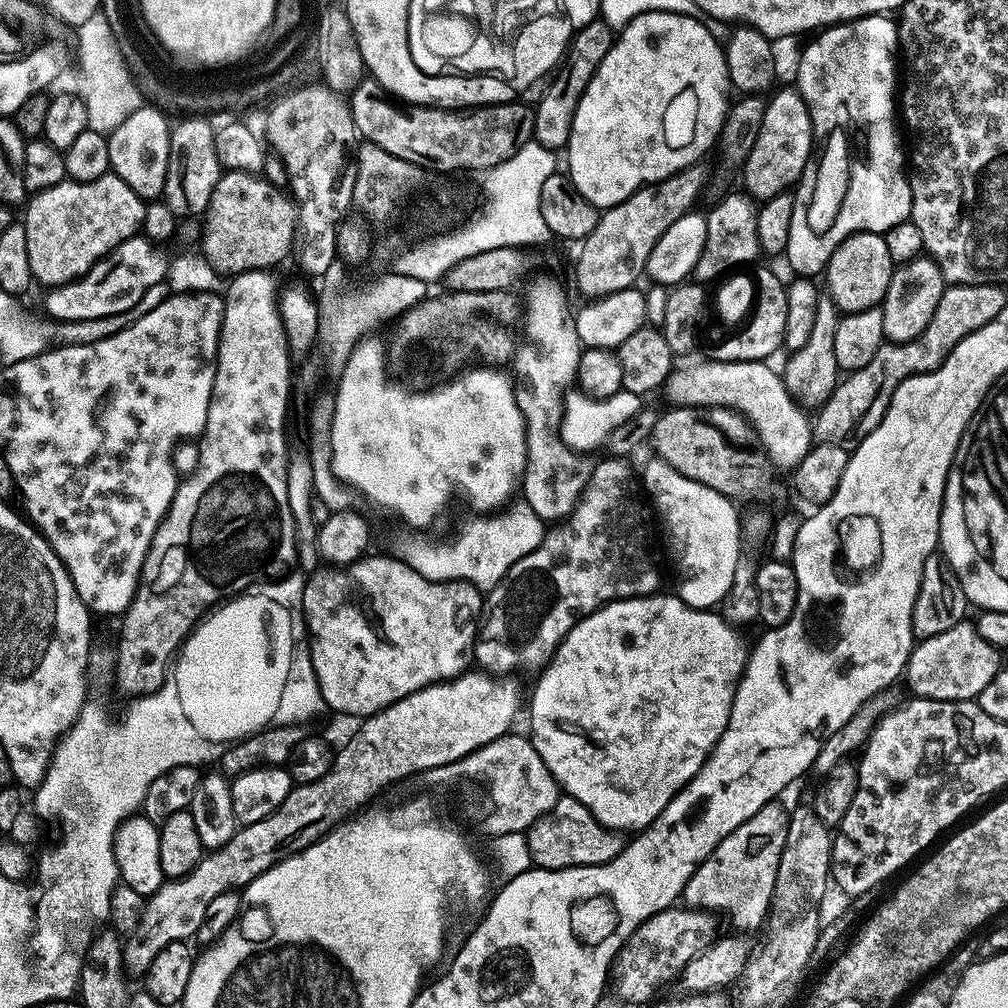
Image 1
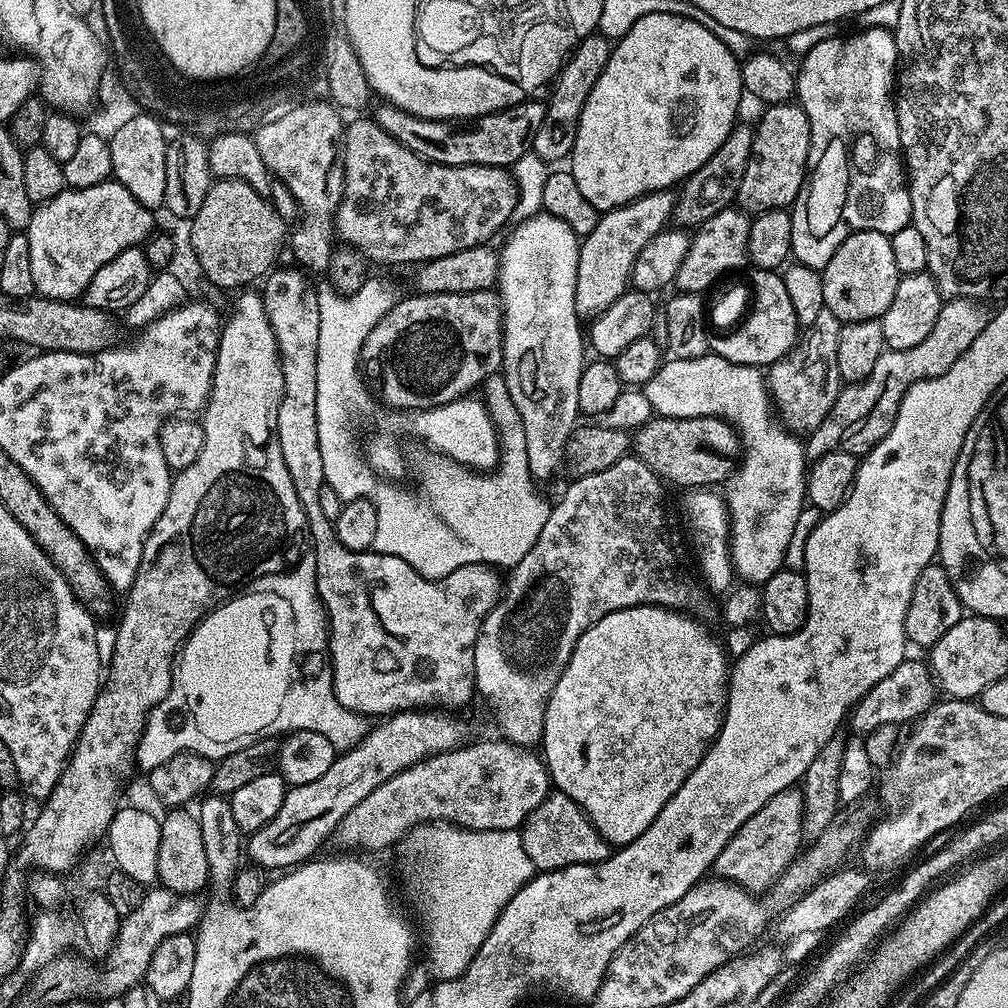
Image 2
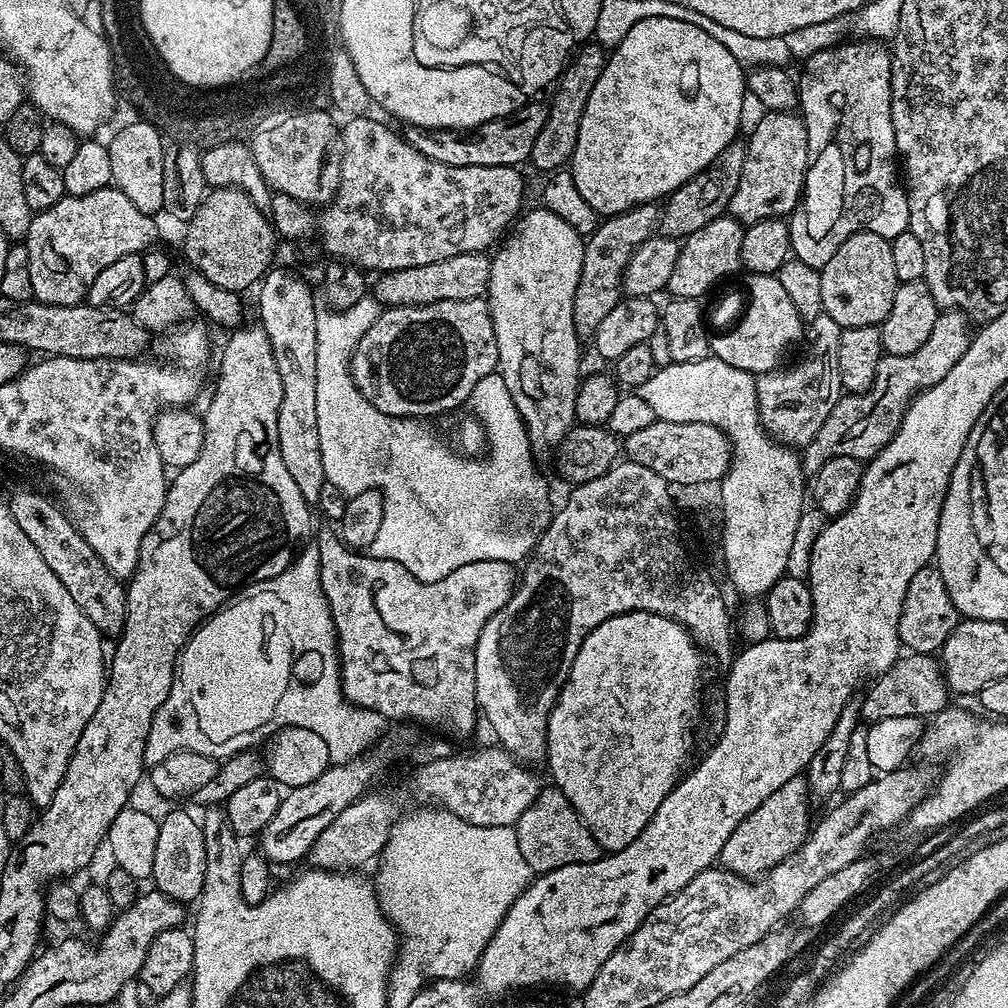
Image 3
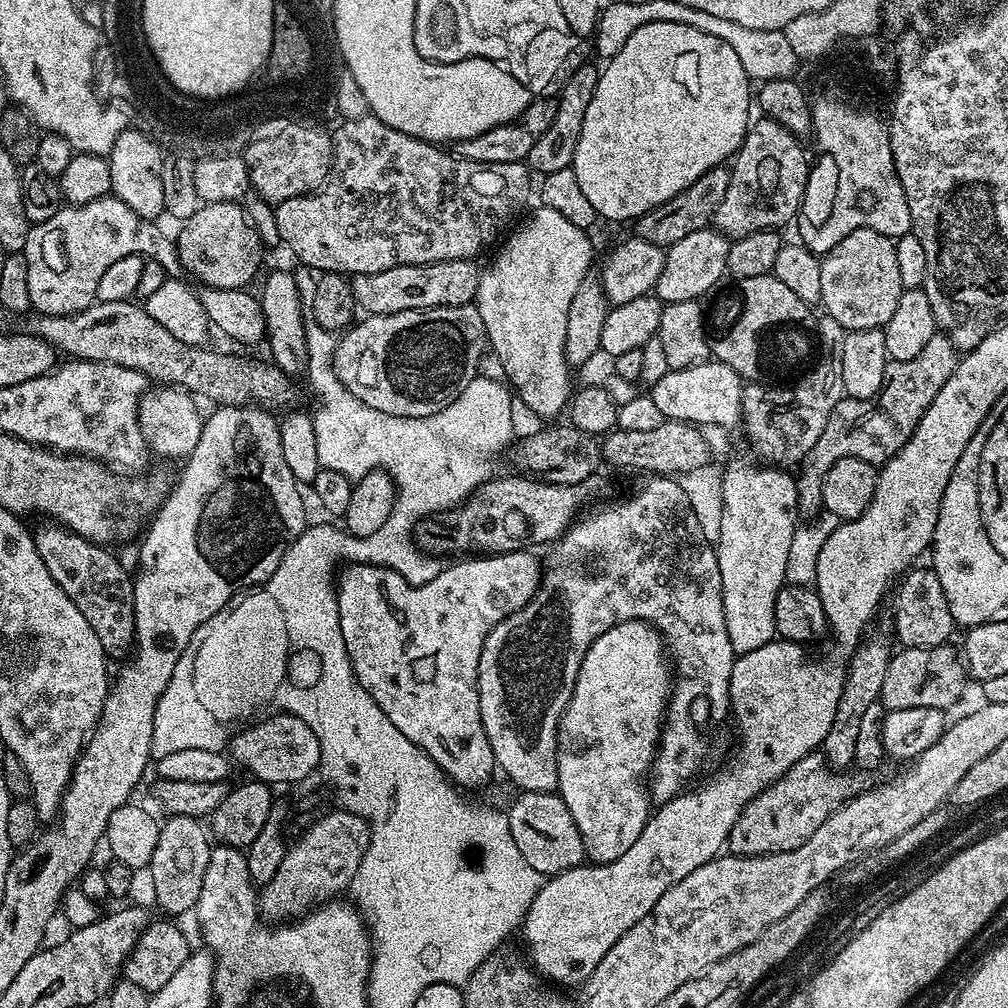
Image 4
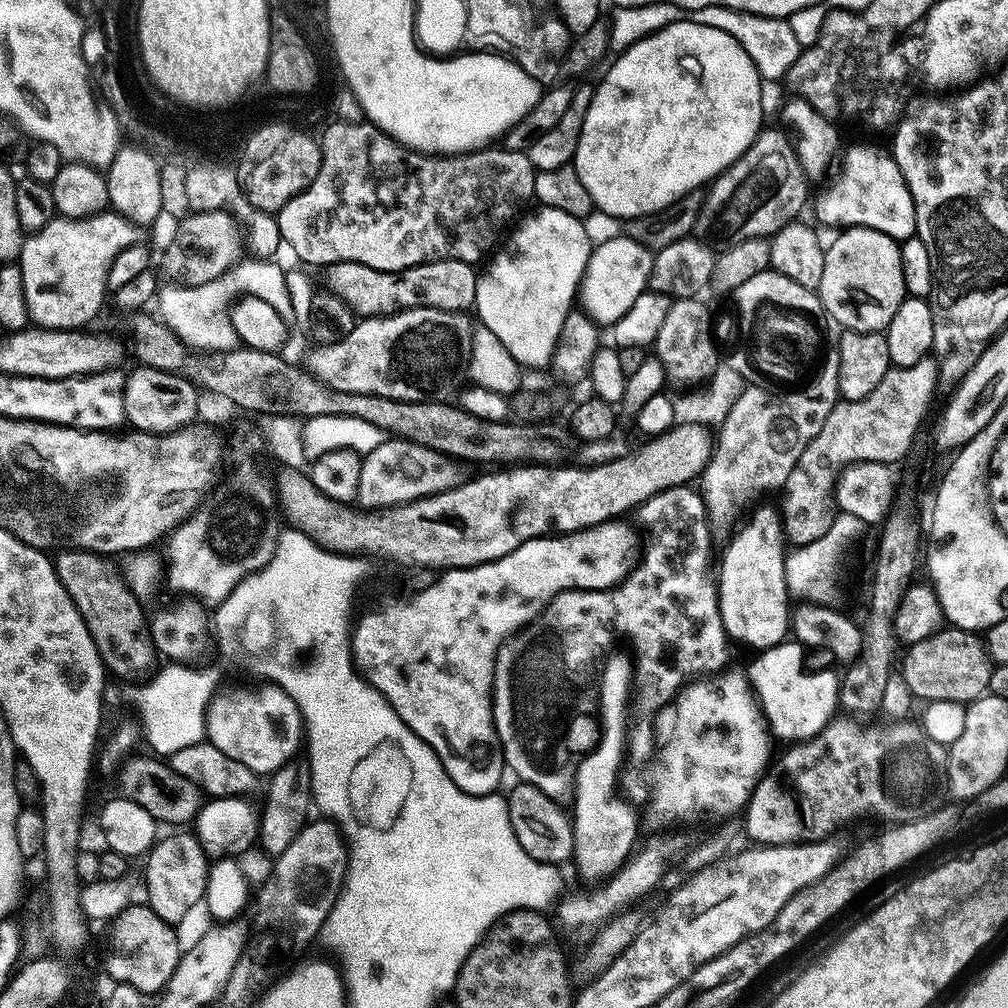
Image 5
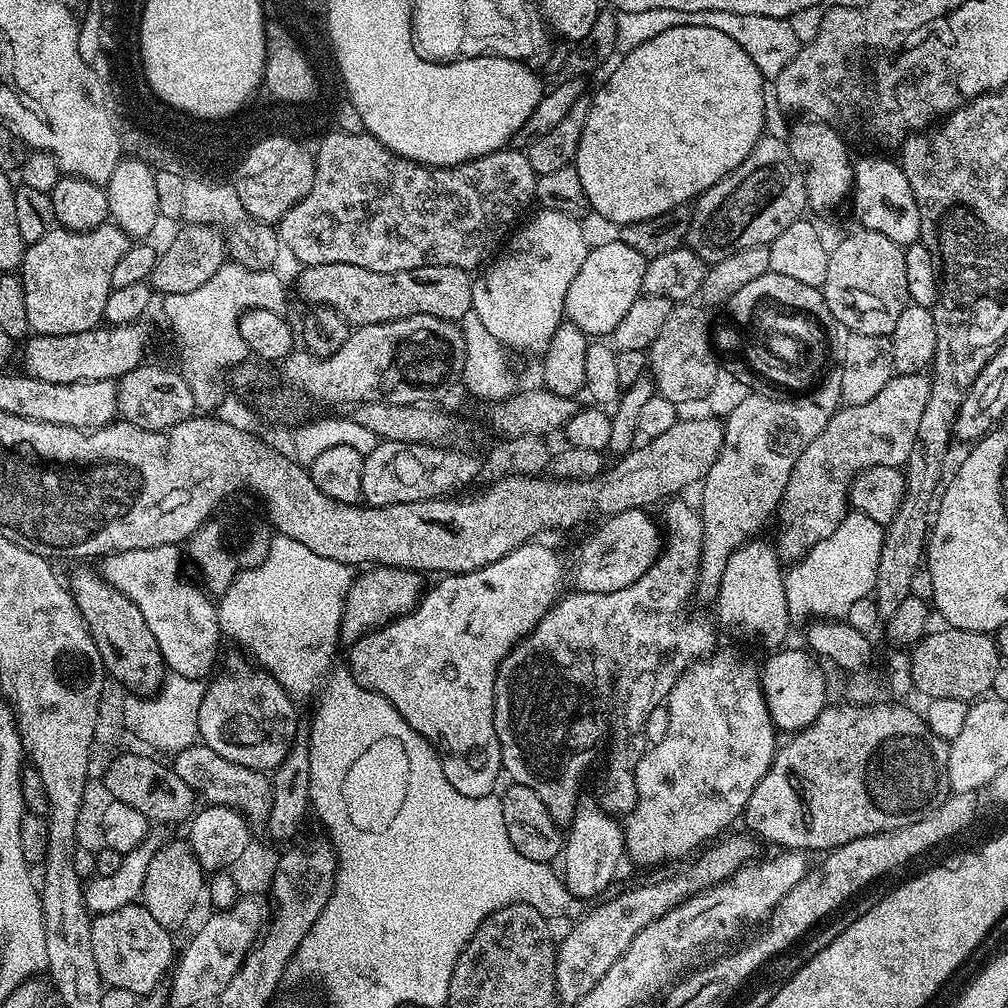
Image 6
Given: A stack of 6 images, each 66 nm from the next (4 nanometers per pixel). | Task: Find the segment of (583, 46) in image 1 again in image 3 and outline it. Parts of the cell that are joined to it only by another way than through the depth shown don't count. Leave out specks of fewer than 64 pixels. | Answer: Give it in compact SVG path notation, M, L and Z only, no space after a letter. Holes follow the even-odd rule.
M589 42L580 53L578 52L564 65L560 79L554 85L556 93L552 96L552 104L547 105L546 126L542 126L534 142L530 164L533 164L538 171L544 172L543 174L563 169L571 161L574 146L578 142L578 126L582 126L582 114L586 110L586 102L590 102L590 93L594 91L598 78L602 78L606 59L605 49L595 42Z

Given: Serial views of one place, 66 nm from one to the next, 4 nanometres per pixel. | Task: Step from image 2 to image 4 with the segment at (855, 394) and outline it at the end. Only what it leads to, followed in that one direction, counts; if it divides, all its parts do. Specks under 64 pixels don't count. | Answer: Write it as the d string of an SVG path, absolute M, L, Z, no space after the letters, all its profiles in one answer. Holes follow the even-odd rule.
M937 334L926 342L926 347L915 358L909 360L889 360L884 375L884 385L874 398L847 398L838 402L834 410L830 410L830 422L826 422L826 430L822 430L822 438L810 446L810 454L806 454L798 465L800 474L795 477L797 484L797 506L805 517L812 518L822 508L822 482L826 478L826 470L838 462L838 458L862 458L866 462L883 466L887 460L914 434L922 414L934 402L938 390L954 374L958 363L958 350L947 334Z

